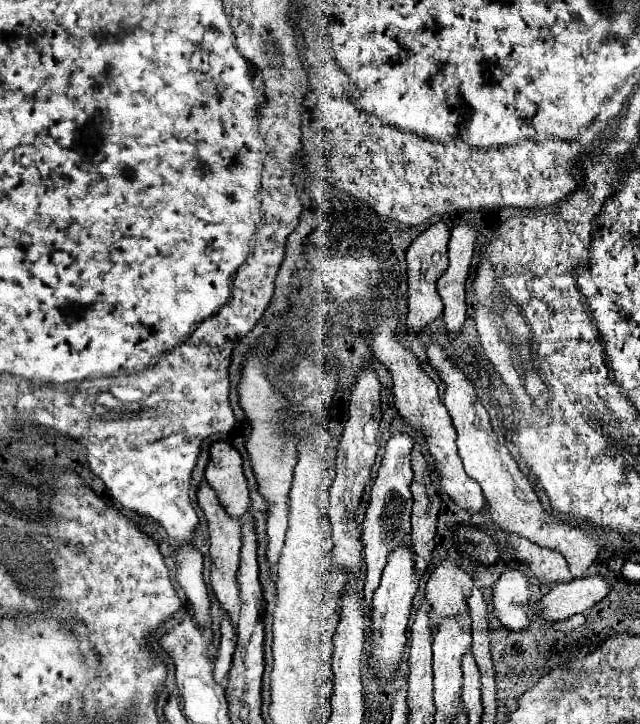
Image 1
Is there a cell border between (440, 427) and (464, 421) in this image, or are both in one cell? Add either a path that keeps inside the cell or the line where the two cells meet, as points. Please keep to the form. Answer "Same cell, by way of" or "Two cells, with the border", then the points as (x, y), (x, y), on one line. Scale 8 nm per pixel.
Two cells, with the border (443, 400), (451, 415), (452, 423), (456, 428), (457, 454), (462, 460), (463, 468), (469, 478), (479, 483), (486, 498)

